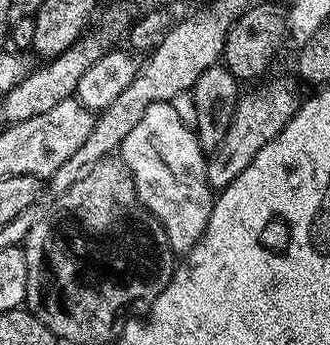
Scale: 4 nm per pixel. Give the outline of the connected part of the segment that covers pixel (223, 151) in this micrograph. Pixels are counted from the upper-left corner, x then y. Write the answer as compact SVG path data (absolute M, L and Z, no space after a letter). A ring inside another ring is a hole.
M272 80L254 92L248 92L245 96L243 93L237 99L230 126L219 146L211 149L204 165L204 177L210 189L219 190L234 182L234 178L238 178L238 174L246 170L254 154L288 125L302 103L302 96L296 93L297 81L292 80Z

